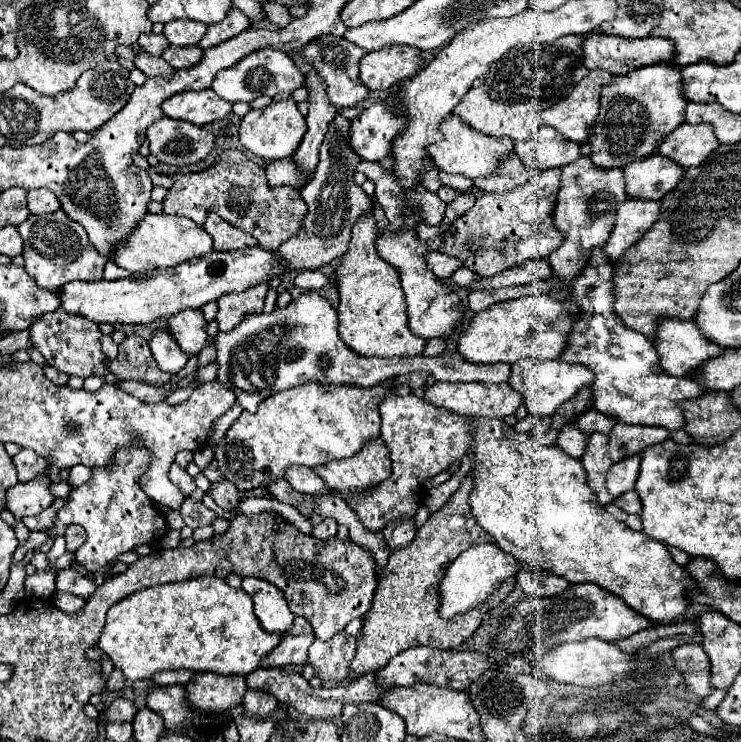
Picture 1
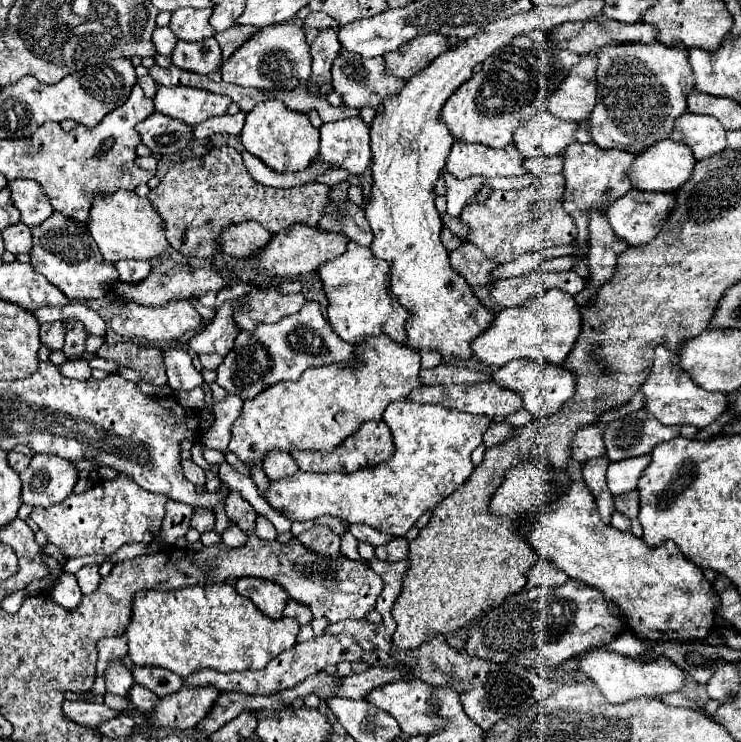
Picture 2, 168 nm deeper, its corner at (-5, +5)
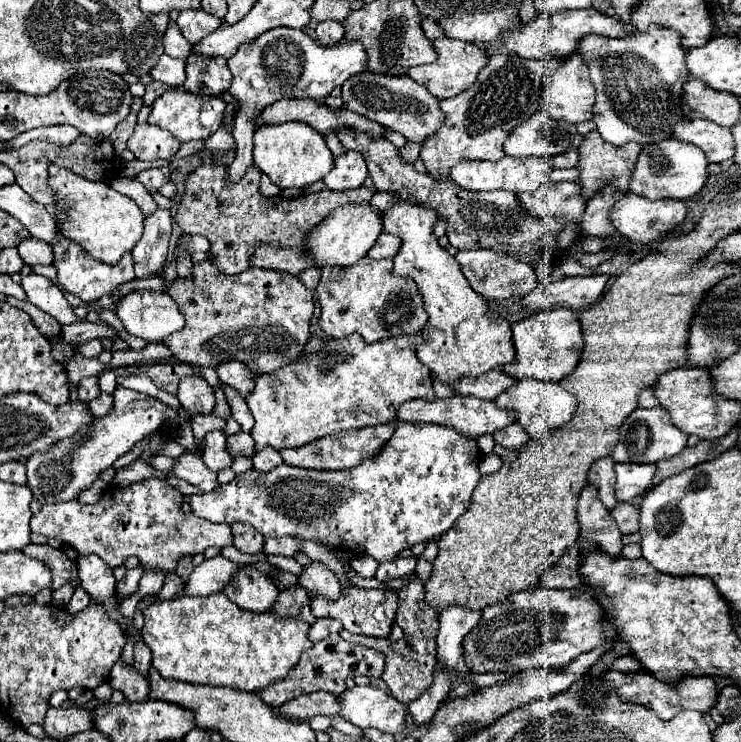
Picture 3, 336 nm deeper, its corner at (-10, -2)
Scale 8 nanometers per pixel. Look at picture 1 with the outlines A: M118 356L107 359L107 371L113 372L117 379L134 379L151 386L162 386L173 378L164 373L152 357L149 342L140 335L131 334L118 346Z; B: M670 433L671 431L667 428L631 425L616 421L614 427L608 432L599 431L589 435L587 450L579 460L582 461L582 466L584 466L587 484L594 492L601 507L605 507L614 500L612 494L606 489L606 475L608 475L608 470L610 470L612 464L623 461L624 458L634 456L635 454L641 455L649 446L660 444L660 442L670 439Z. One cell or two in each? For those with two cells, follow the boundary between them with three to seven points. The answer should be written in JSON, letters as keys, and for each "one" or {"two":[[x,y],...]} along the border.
{"A":"one","B":{"two":[[607,432],[608,456],[613,462]]}}

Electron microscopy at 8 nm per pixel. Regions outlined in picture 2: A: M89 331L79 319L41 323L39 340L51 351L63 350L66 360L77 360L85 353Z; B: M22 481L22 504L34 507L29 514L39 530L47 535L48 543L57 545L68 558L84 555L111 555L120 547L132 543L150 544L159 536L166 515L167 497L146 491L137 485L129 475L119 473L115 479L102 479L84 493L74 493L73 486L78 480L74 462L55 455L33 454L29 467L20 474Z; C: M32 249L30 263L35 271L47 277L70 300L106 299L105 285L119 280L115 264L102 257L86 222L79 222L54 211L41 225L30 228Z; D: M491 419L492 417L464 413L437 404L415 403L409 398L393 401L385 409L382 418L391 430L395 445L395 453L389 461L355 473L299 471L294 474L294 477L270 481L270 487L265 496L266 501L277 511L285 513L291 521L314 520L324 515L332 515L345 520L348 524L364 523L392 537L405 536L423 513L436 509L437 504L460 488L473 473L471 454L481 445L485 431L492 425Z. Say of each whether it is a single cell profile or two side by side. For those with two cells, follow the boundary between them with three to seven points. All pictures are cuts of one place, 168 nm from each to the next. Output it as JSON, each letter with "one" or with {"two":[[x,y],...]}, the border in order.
{"A":{"two":[[61,323],[64,325],[62,349]]},"B":{"two":[[72,492],[54,504],[46,507],[34,507]]},"C":"one","D":"one"}

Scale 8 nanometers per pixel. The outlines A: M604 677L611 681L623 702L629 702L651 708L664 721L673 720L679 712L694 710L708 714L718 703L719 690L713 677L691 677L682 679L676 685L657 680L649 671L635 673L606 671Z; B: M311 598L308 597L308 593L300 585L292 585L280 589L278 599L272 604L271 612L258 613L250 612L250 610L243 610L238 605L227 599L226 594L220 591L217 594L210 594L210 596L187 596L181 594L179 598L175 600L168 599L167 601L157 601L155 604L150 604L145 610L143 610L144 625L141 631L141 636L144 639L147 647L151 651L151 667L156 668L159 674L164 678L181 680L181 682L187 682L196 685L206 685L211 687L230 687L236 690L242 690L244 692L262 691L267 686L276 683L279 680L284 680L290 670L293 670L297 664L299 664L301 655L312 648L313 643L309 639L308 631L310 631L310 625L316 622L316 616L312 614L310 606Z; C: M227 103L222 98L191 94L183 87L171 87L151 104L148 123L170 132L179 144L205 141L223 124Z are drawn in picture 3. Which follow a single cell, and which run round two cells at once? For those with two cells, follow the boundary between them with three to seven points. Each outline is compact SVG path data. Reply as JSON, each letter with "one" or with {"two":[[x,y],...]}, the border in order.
{"A":"one","B":{"two":[[270,612],[282,617],[296,616],[311,624]]},"C":"one"}

